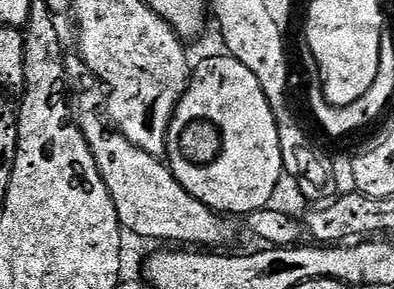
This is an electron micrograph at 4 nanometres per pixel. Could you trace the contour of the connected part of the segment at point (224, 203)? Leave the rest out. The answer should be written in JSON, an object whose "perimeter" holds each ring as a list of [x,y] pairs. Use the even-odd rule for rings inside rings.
{"perimeter":[[[231,56],[224,58],[204,58],[195,63],[191,71],[188,87],[180,97],[180,103],[172,114],[168,124],[168,149],[166,165],[172,171],[182,188],[202,204],[225,216],[241,214],[247,216],[256,210],[263,210],[276,194],[280,178],[285,177],[282,164],[282,152],[278,144],[276,117],[258,84],[254,72],[246,68],[238,59]],[[180,122],[196,122],[192,130],[180,126]]]}

